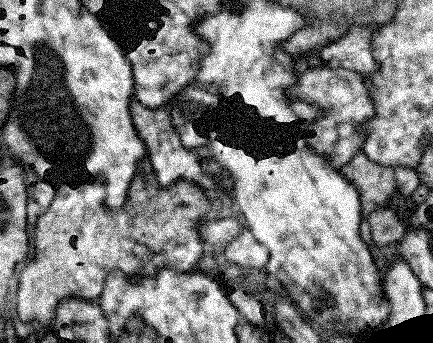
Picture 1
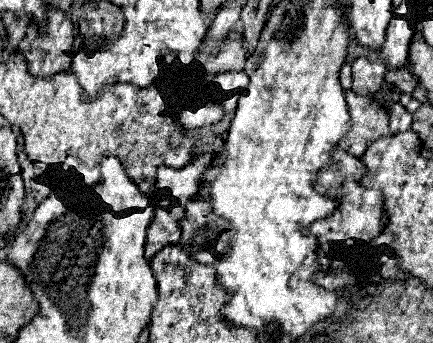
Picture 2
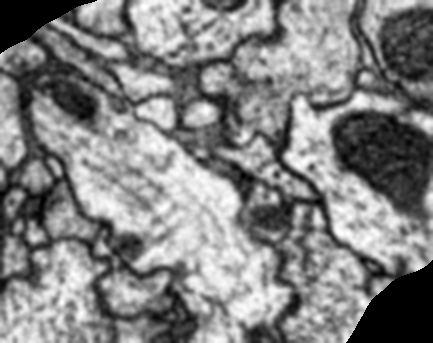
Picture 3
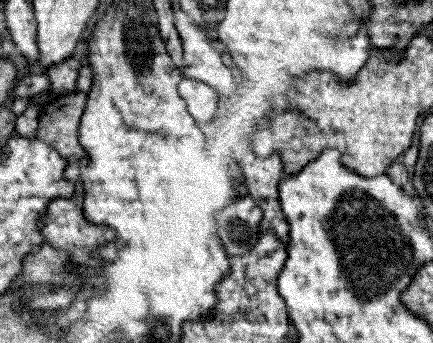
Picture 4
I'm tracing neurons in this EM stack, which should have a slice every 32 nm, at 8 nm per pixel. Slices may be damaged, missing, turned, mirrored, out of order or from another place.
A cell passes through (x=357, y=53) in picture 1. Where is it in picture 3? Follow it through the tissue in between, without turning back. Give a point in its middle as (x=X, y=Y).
(x=133, y=336)

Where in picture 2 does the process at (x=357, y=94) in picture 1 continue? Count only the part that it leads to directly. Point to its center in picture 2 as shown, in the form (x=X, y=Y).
(x=358, y=218)

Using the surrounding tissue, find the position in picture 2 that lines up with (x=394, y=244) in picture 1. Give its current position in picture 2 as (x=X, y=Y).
(x=372, y=61)

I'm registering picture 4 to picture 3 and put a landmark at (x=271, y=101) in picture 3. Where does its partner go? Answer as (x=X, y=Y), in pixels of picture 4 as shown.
(x=307, y=138)

